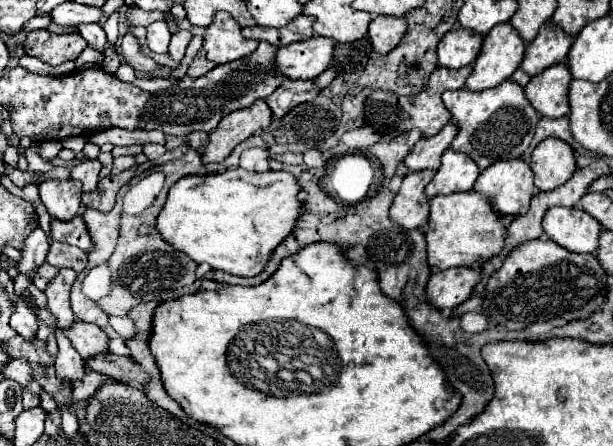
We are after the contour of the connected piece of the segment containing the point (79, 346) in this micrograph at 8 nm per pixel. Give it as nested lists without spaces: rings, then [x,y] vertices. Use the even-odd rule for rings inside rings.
[[[78,320],[66,330],[66,336],[72,340],[74,348],[80,352],[84,362],[110,352],[106,332],[94,324],[84,324]]]

